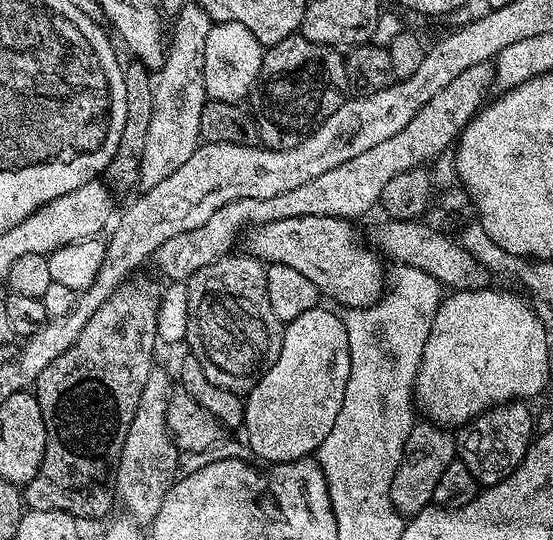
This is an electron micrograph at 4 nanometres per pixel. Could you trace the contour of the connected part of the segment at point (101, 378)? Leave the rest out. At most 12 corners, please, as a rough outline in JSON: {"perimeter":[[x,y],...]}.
{"perimeter":[[125,279],[38,373],[33,511],[113,514],[161,292]]}

